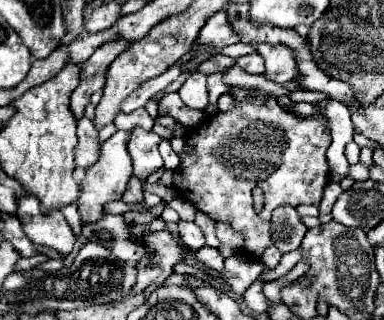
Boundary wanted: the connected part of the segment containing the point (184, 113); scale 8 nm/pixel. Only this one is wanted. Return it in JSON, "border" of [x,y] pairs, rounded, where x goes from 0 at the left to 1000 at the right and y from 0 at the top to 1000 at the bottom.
{"border":[[[432,294],[417,313],[417,356],[422,344],[438,350],[438,363],[448,363],[464,388],[484,394],[484,400],[505,400],[531,375],[531,350],[526,344],[495,344],[464,294]]]}

